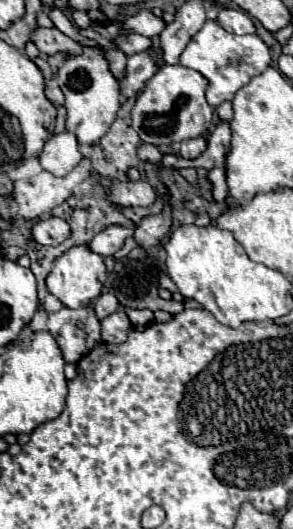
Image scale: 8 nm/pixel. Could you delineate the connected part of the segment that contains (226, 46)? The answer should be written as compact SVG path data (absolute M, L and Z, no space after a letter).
M208 21L190 39L180 55L180 63L208 79L210 89L206 89L206 99L212 107L218 107L224 101L232 101L238 89L242 89L252 77L260 75L270 65L270 51L258 35L234 35L218 27L214 21Z

